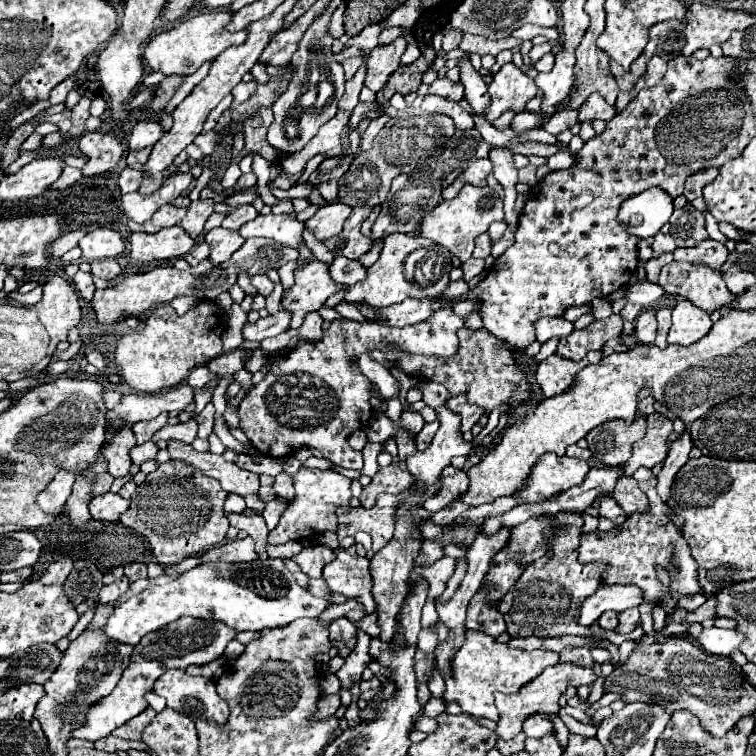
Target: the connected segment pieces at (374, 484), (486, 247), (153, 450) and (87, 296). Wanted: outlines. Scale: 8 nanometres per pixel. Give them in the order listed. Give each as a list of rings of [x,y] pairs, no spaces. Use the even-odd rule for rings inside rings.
[[[389,464],[381,468],[373,478],[371,484],[363,488],[359,500],[365,508],[371,508],[375,504],[377,494],[387,492],[387,494],[397,494],[413,484],[413,476],[407,470],[401,470],[399,464]]]
[[[481,234],[477,240],[475,240],[475,250],[473,250],[473,258],[487,258],[491,254],[491,238],[489,234]]]
[[[151,440],[141,444],[141,446],[135,446],[131,450],[131,460],[133,460],[135,466],[141,466],[147,460],[155,460],[155,456],[157,456],[157,444],[151,442]]]
[[[77,272],[75,276],[73,276],[73,282],[75,282],[75,288],[77,288],[77,292],[79,292],[79,296],[83,298],[83,300],[91,300],[93,298],[93,292],[95,292],[95,284],[93,284],[93,274],[91,272]]]

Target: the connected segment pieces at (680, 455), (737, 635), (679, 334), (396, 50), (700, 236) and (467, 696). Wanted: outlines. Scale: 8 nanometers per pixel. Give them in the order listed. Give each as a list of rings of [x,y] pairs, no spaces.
[[[685,430],[677,440],[671,442],[671,448],[669,448],[669,456],[663,460],[663,468],[657,476],[659,484],[657,484],[657,492],[661,496],[661,500],[667,502],[669,498],[669,488],[673,484],[673,476],[677,474],[677,470],[689,460],[689,452],[693,448],[693,440],[691,440],[691,434],[689,430]]]
[[[713,626],[713,628],[705,628],[701,632],[701,636],[697,636],[697,640],[705,652],[717,654],[717,656],[729,656],[731,652],[739,650],[745,636],[741,636],[741,632],[737,632],[737,628],[723,630],[723,628]]]
[[[679,300],[673,308],[673,326],[669,330],[667,342],[689,346],[701,340],[711,330],[711,324],[713,322],[707,312],[703,312],[695,304],[689,304],[687,300]]]
[[[399,36],[391,44],[377,46],[369,54],[365,86],[369,86],[373,92],[379,92],[385,86],[389,74],[393,74],[399,68],[399,58],[405,52],[405,48],[407,48],[407,42],[403,36]]]
[[[689,202],[683,208],[675,208],[669,224],[671,224],[669,234],[675,238],[677,246],[695,246],[707,238],[705,216]]]
[[[465,630],[465,642],[463,648],[459,648],[453,654],[451,660],[451,674],[445,676],[445,692],[443,700],[457,702],[463,712],[469,712],[473,716],[485,716],[491,720],[499,718],[499,712],[493,704],[493,692],[503,694],[515,694],[523,684],[537,678],[547,666],[555,666],[559,662],[557,652],[549,650],[519,650],[511,648],[509,644],[497,642],[495,636],[489,636],[485,632],[467,632]]]

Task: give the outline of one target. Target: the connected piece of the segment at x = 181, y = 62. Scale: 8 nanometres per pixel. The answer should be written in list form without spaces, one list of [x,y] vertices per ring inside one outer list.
[[[213,10],[213,12],[201,12],[189,20],[183,20],[175,28],[163,30],[161,34],[151,36],[143,44],[143,56],[147,64],[163,72],[165,76],[169,74],[193,74],[203,62],[217,58],[225,48],[241,44],[245,40],[245,30],[241,32],[225,32],[223,26],[231,20],[229,10]]]

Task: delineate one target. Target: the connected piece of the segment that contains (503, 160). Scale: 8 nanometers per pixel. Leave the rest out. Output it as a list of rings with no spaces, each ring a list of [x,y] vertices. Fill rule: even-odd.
[[[499,146],[499,148],[491,148],[489,160],[493,164],[495,178],[501,182],[501,186],[505,190],[505,208],[513,208],[515,198],[517,198],[517,190],[515,190],[517,168],[513,164],[513,154],[509,152],[509,148]]]

